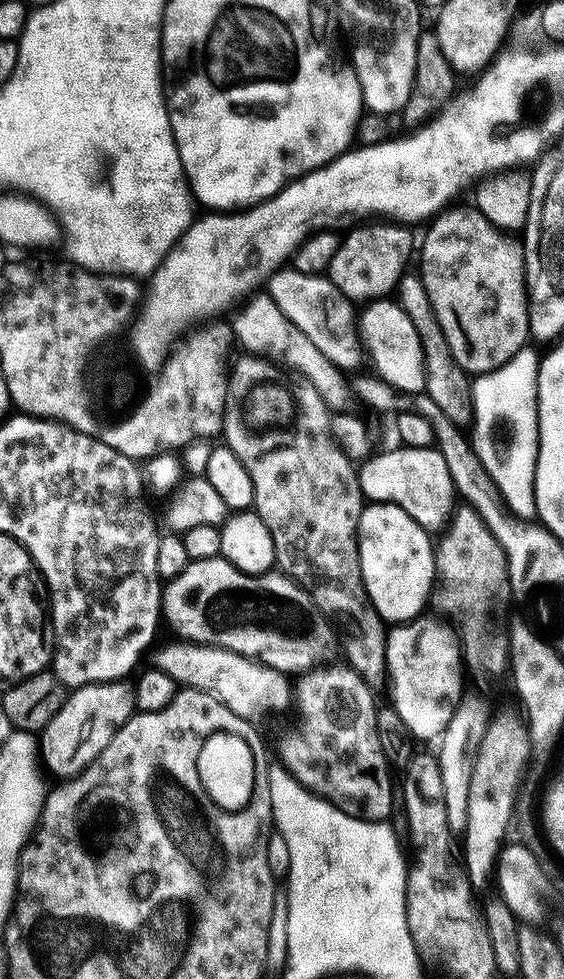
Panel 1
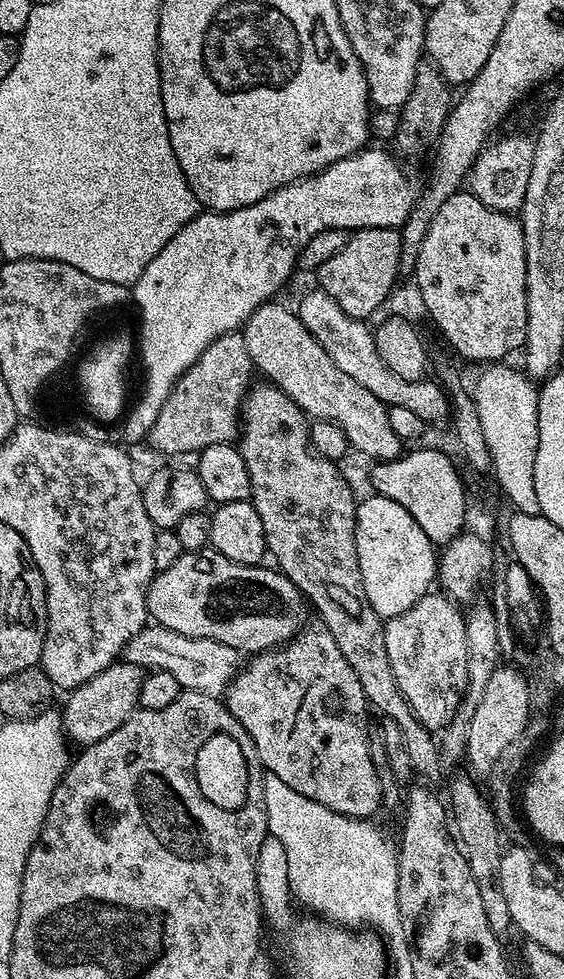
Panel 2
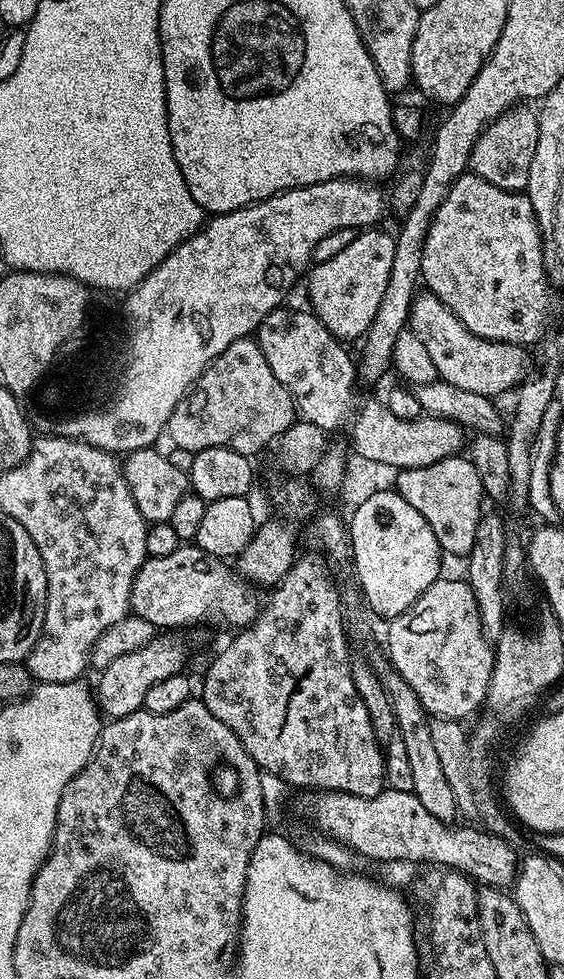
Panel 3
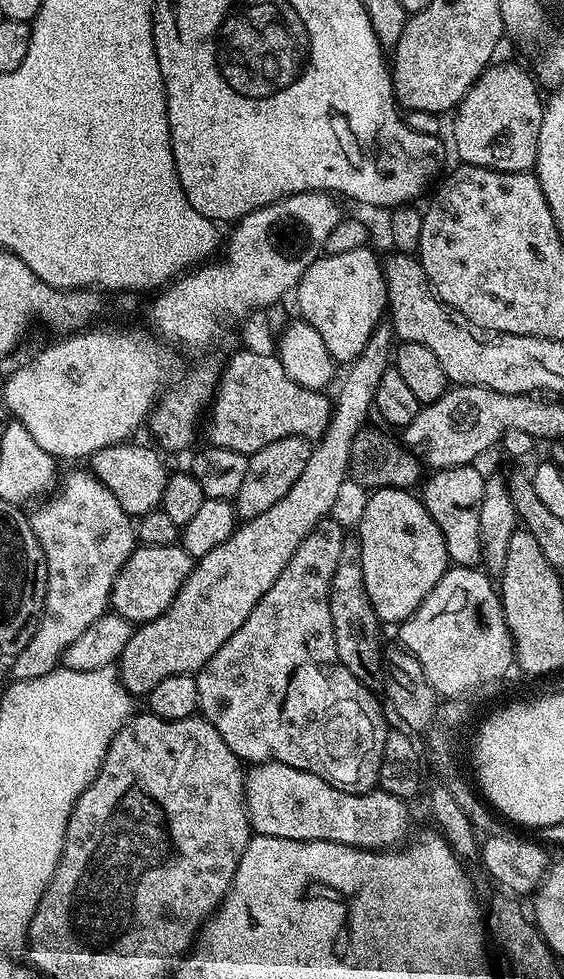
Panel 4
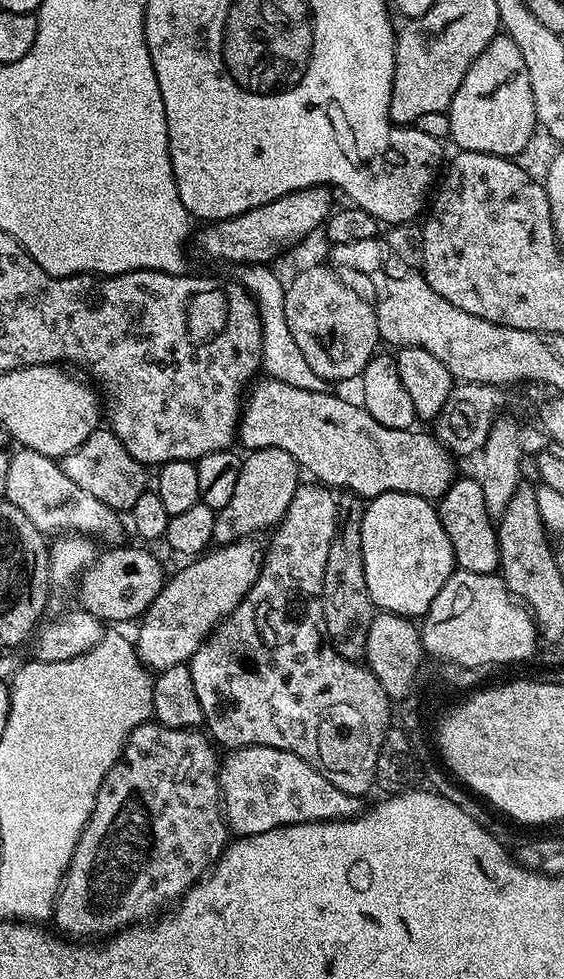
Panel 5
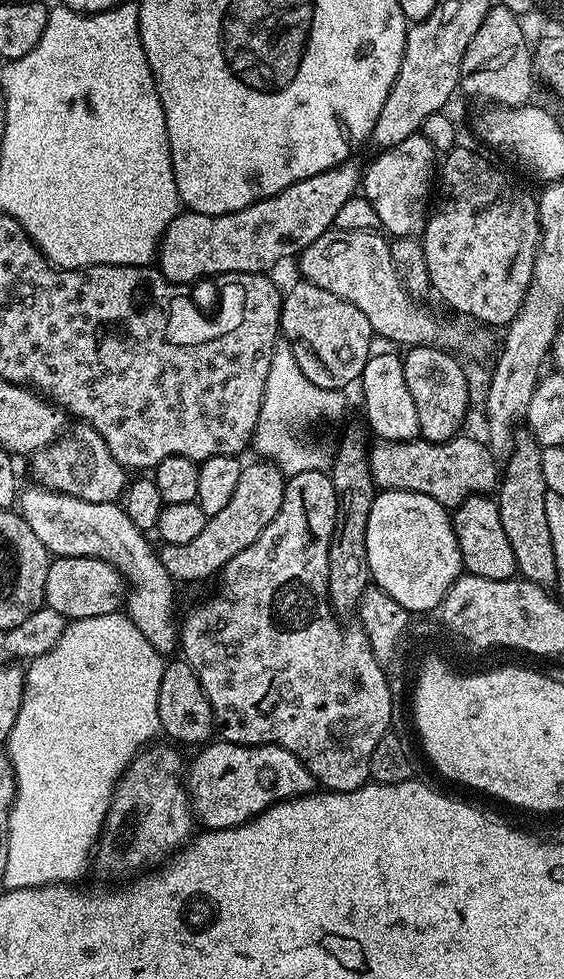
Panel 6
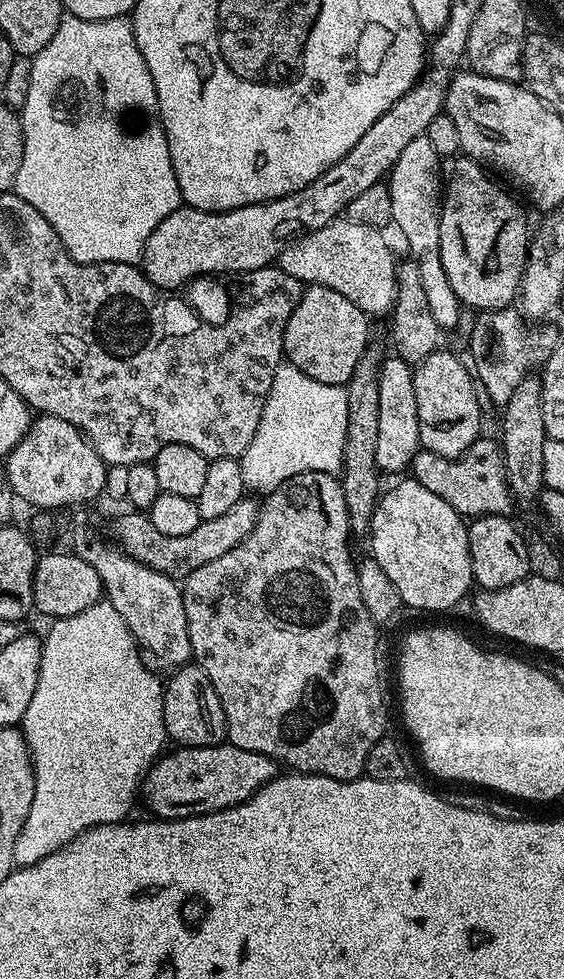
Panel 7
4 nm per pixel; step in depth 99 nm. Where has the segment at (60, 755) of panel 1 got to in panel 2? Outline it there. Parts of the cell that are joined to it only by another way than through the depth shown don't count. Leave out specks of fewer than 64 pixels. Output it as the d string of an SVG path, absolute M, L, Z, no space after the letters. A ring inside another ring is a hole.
M117 662L102 670L102 674L90 678L82 686L71 689L69 696L72 697L65 702L64 708L62 707L67 739L73 745L87 746L106 738L106 734L118 730L118 726L122 726L122 722L126 722L126 718L130 718L132 713L137 711L145 675L143 668Z

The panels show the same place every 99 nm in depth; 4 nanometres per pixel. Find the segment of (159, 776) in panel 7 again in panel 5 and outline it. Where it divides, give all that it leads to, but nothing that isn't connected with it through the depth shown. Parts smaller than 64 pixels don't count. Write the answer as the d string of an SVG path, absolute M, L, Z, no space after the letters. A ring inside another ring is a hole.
M250 746L233 748L227 755L218 764L220 803L224 819L237 837L262 834L287 824L350 820L361 811L361 797L346 794L326 782L326 778L322 778L310 762L302 762L298 754L270 746Z

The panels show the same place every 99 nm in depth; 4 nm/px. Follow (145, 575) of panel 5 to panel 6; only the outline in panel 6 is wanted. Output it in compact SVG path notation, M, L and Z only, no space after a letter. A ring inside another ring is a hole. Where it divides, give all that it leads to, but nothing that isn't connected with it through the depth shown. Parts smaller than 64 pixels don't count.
M58 556L48 566L44 604L50 610L58 610L68 622L118 612L126 604L126 581L110 562L85 556Z

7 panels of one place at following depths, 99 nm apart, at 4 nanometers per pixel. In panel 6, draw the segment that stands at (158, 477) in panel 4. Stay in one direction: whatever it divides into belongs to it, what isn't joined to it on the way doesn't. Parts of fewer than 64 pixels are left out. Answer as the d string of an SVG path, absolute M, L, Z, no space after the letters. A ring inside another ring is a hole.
M83 422L73 423L73 428L65 431L53 444L48 444L42 450L32 453L30 463L32 463L32 476L37 485L42 488L49 488L55 492L65 492L74 498L82 498L86 502L106 502L115 504L124 495L125 488L130 483L129 473L120 465L118 458L110 454L110 446L102 442L102 434L94 430L90 425Z

